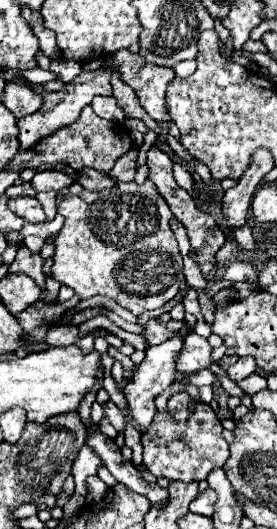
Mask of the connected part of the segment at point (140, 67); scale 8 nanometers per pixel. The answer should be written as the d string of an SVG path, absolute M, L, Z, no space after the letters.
M126 49L112 54L112 58L120 62L120 72L124 76L124 82L136 92L144 110L158 124L162 124L162 120L168 114L164 94L166 94L170 80L174 78L174 70L150 64L138 54L132 54Z

